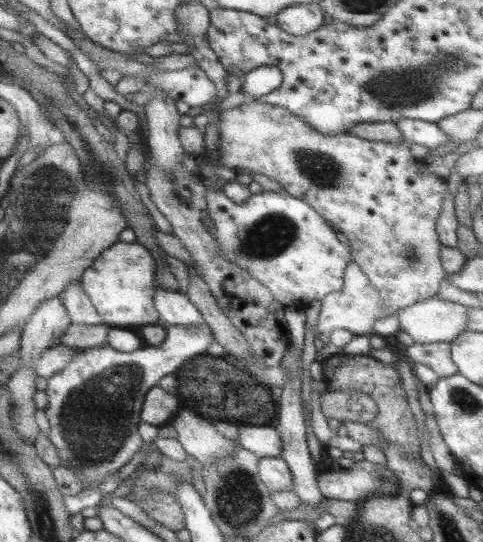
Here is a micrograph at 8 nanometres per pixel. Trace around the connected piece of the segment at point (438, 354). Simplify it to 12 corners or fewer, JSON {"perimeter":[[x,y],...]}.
{"perimeter":[[413,343],[403,354],[438,379],[458,373],[450,344]]}

